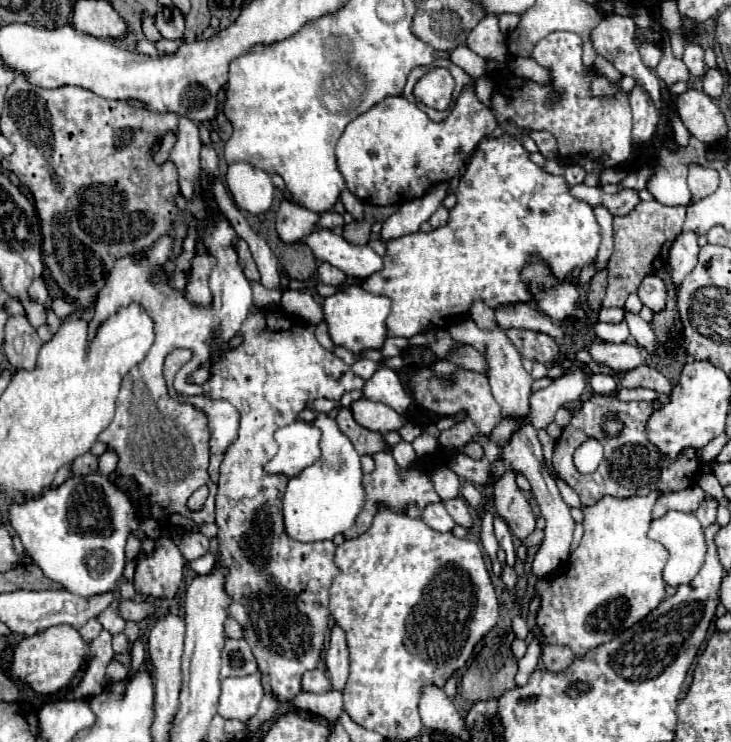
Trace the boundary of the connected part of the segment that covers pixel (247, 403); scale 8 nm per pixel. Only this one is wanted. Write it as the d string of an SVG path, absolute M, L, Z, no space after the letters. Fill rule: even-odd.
M253 305L247 321L243 321L243 327L239 329L243 341L237 347L229 347L227 343L219 349L219 335L215 333L215 337L211 337L213 355L219 359L209 365L211 377L203 383L203 395L209 399L225 399L239 411L239 437L225 451L215 495L215 523L219 529L219 557L215 567L225 567L229 571L225 577L225 589L231 597L227 613L243 627L243 639L253 649L259 669L263 671L265 691L277 697L295 697L301 693L301 675L307 669L317 667L321 651L325 649L325 635L329 629L329 587L339 575L339 567L333 561L333 541L301 543L287 537L281 507L287 477L265 473L263 465L277 453L277 441L273 437L277 427L295 421L309 401L319 397L341 399L353 389L363 389L365 381L353 373L351 365L319 345L315 339L315 325L283 313L285 311L279 307L259 309Z

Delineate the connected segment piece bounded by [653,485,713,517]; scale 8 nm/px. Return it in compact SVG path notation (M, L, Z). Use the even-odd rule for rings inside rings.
M691 485L683 491L671 491L671 493L661 493L655 501L653 507L653 517L661 517L665 515L669 509L675 511L695 511L699 509L699 505L705 499L713 499L711 495L707 495L699 485Z

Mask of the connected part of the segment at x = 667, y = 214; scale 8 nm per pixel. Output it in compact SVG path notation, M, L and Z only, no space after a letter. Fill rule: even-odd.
M655 199L641 201L631 213L623 217L613 217L615 251L607 265L609 277L607 277L607 295L603 299L603 307L623 307L627 295L637 291L645 275L657 273L667 265L671 243L681 233L683 219L685 219L685 207L667 207Z

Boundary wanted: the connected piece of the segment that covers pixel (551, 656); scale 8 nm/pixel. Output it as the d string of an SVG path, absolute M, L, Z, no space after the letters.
M543 645L543 665L547 671L553 673L561 673L563 669L567 669L573 661L573 653L569 647L555 647L555 645Z

